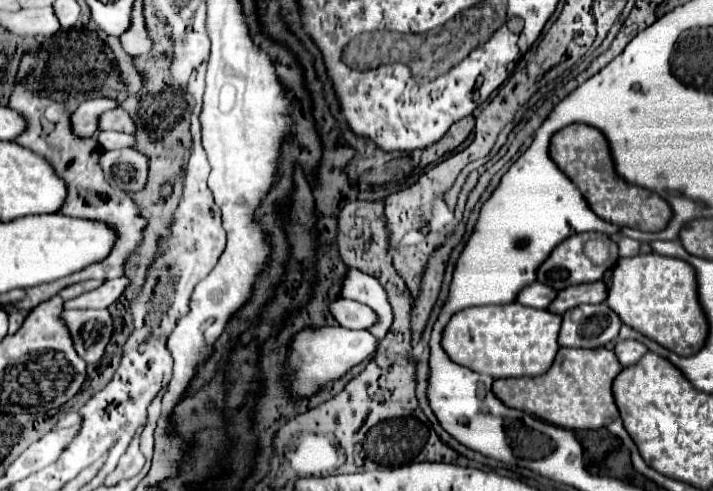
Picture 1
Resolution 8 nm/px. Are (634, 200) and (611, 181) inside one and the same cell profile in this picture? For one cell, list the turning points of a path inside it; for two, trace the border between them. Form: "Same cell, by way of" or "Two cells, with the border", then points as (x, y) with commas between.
Same cell, by way of (622, 193)

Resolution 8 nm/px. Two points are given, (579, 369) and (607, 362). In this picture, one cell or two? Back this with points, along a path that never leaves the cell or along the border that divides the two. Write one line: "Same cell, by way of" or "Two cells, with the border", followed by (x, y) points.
Same cell, by way of (590, 356)

